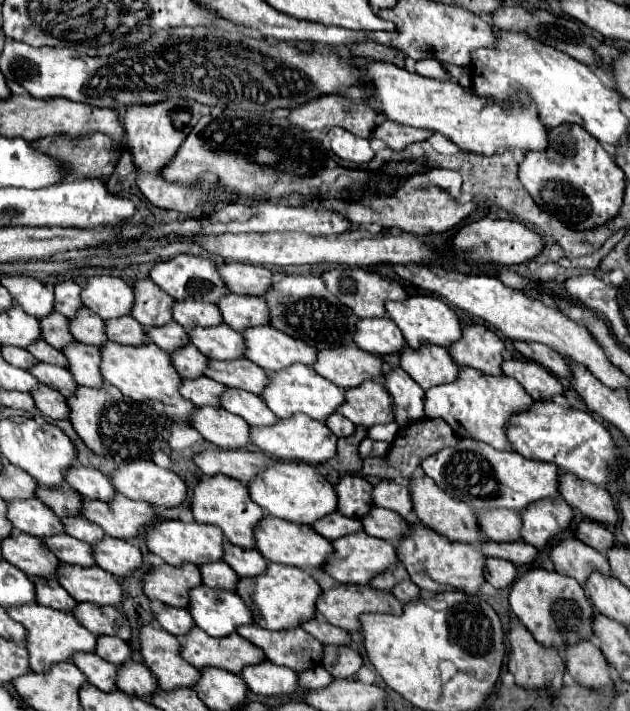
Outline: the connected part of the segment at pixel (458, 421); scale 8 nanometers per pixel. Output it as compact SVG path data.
M461 367L455 381L425 391L425 415L429 419L445 419L457 437L471 437L489 443L495 449L511 449L505 437L505 423L511 415L529 409L531 401L533 399L525 393L525 389L507 375L487 375L477 369Z

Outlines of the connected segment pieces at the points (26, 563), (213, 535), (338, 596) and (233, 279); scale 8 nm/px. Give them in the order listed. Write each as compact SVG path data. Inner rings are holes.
M13 531L1 541L3 559L27 573L29 577L51 577L59 565L59 559L47 549L39 537Z
M179 519L157 521L151 527L147 527L147 531L145 531L147 549L171 565L181 565L185 561L195 563L195 565L221 561L223 559L223 539L225 537L223 537L221 529L217 529L213 525L205 525L205 523L197 523L197 521L183 523Z
M337 585L321 593L315 603L317 613L321 613L331 625L337 625L349 633L359 631L361 613L401 613L403 605L393 597L373 589L371 585Z
M221 263L217 265L217 271L221 273L225 287L231 293L241 295L263 297L273 281L273 273L269 269L251 263Z

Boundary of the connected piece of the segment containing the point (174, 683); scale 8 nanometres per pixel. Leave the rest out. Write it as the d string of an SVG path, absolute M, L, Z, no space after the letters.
M145 625L139 629L141 657L145 665L157 679L159 689L193 687L199 679L197 669L185 663L179 653L179 639L155 625Z

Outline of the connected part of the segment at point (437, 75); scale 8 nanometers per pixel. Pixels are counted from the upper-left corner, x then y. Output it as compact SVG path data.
M417 61L415 63L415 71L419 75L433 77L433 79L449 79L447 73L441 69L441 63L439 61Z

